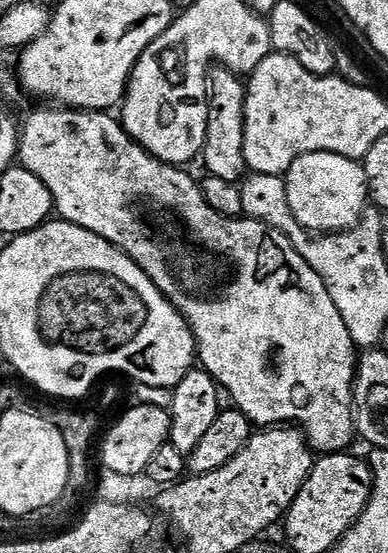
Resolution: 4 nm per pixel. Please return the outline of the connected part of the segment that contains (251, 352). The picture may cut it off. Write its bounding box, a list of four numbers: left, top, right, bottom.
[17,106,357,453]

